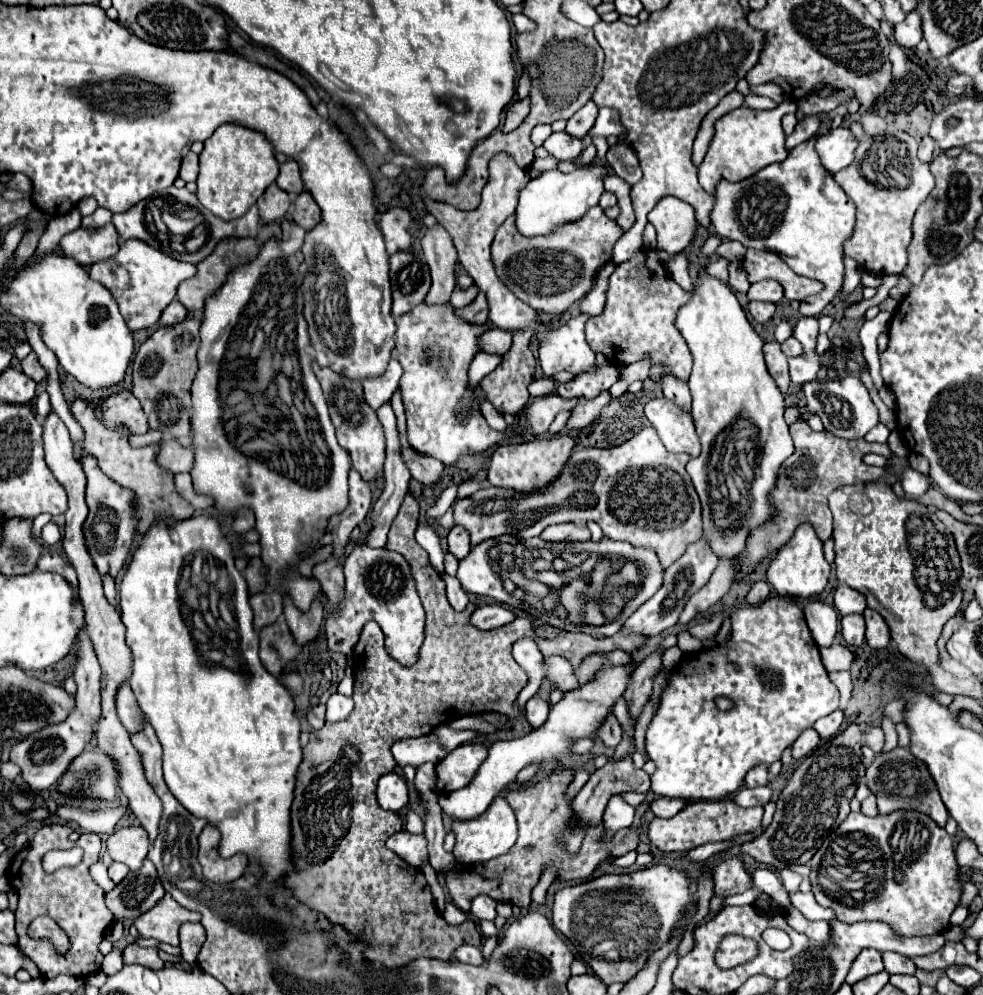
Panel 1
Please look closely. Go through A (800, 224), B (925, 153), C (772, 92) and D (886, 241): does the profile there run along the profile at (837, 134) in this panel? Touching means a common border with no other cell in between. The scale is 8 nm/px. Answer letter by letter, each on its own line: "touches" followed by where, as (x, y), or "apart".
A: touches (819, 154)
B: apart
C: apart
D: touches (851, 162)

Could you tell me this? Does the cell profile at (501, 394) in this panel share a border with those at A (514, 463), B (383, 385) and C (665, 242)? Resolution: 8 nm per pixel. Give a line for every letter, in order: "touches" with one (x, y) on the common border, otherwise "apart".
A: apart
B: apart
C: apart

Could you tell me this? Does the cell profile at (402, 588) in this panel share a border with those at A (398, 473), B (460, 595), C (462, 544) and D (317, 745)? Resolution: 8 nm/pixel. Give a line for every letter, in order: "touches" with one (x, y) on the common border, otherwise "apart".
A: touches (372, 547)
B: apart
C: apart
D: touches (381, 628)

